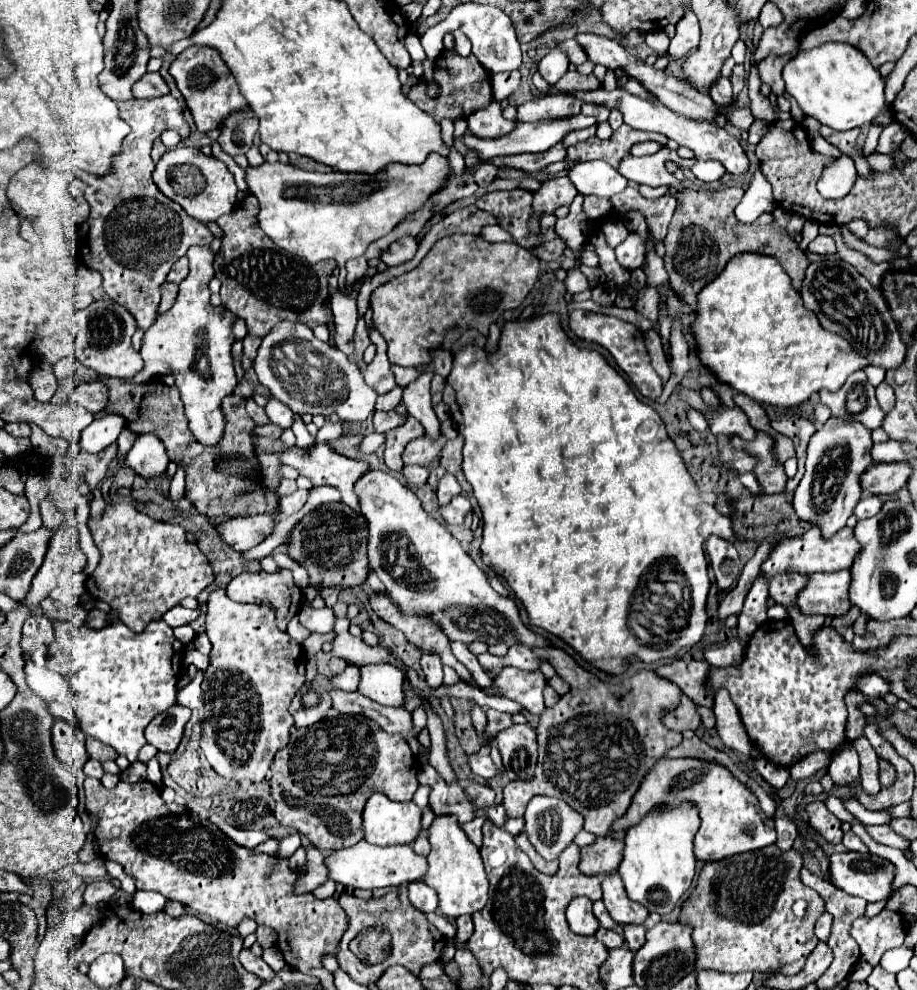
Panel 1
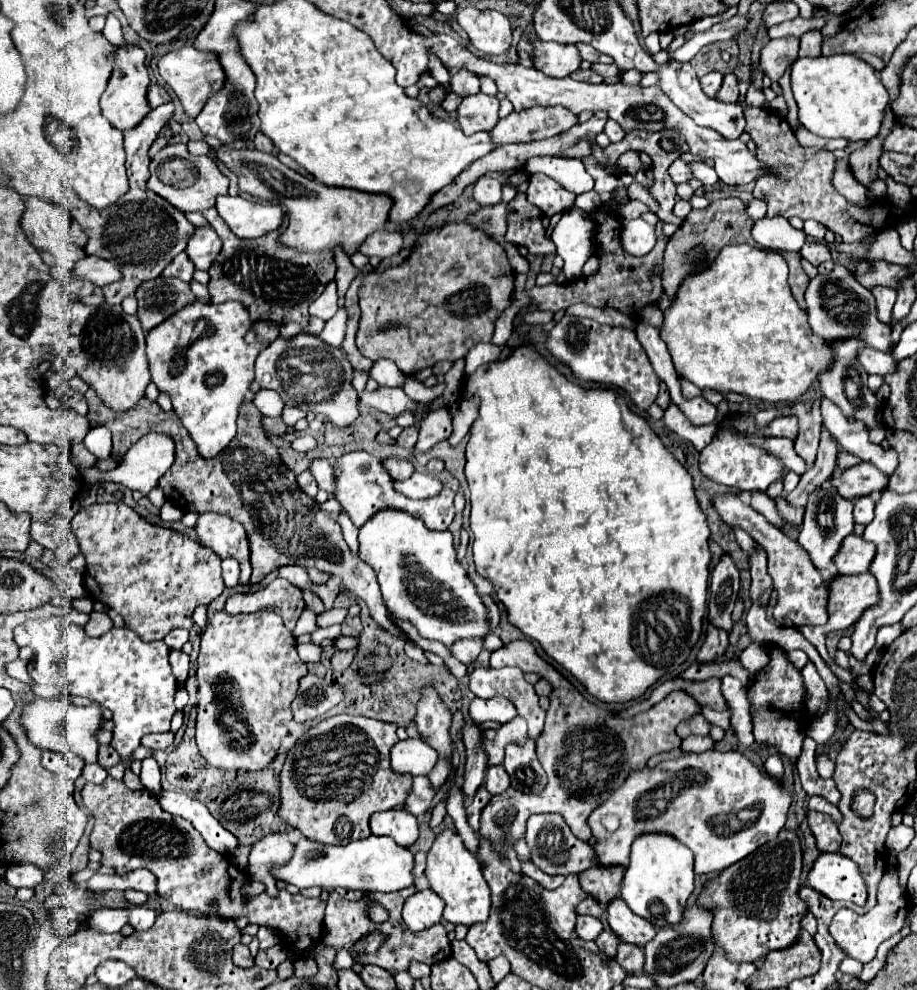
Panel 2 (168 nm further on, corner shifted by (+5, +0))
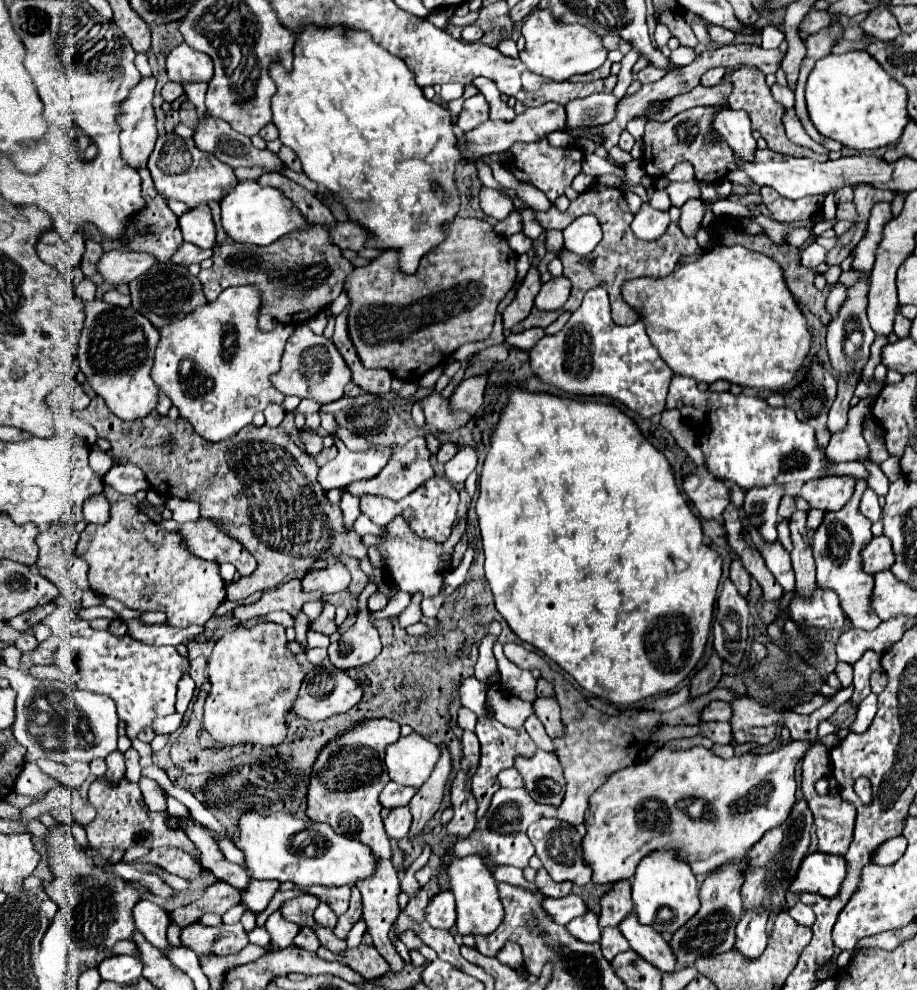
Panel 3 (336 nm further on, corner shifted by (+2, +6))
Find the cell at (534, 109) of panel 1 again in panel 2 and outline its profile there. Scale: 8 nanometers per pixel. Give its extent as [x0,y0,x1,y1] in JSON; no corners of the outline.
[490,106,578,146]

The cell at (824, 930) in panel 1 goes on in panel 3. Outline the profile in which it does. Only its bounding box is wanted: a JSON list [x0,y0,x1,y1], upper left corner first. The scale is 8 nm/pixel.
[787,902,815,926]

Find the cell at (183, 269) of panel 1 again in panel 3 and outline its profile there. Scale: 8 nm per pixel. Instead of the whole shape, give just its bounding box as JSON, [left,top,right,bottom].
[173,242,211,266]

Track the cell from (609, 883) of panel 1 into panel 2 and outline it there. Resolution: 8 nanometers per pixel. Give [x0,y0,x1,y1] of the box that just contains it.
[608,896,656,946]

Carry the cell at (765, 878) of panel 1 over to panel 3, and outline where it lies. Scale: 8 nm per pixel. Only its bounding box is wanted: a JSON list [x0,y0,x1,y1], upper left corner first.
[741,800,813,910]

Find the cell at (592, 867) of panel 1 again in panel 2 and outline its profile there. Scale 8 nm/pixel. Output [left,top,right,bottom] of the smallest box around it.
[580,860,624,906]

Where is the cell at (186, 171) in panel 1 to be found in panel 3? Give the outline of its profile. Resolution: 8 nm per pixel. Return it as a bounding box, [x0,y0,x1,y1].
[147,134,237,208]

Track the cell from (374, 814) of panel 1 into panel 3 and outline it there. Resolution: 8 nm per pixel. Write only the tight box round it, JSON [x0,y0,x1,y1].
[385,806,411,840]

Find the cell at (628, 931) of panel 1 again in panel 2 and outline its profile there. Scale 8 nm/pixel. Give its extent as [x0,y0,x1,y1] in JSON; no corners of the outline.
[616,942,642,974]

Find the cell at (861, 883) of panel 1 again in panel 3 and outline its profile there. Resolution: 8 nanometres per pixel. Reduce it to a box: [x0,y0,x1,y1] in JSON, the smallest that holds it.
[789,852,845,898]

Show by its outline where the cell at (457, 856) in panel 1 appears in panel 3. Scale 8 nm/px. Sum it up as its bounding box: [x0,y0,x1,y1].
[449,856,503,936]

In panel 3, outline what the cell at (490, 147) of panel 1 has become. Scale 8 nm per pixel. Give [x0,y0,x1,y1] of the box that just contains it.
[271,26,461,274]

